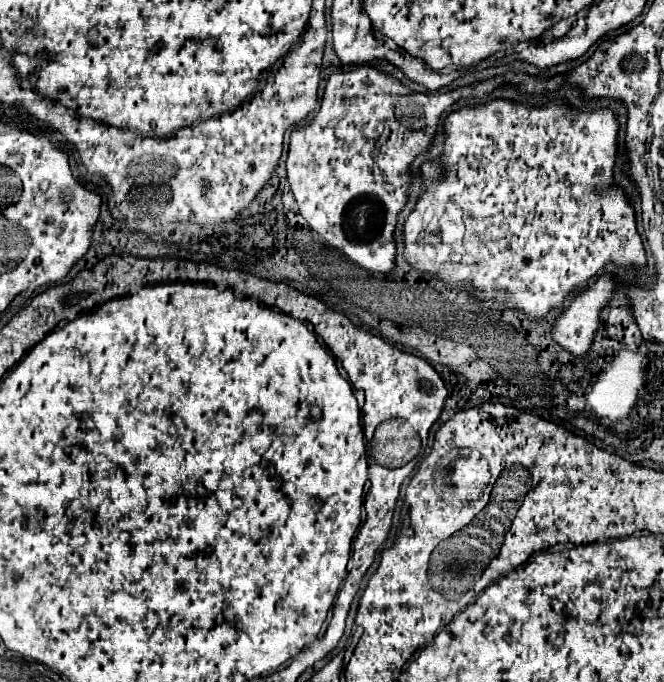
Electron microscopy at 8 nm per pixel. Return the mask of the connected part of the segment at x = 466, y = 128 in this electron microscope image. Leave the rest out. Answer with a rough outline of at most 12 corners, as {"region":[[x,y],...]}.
{"region":[[449,114],[421,276],[537,320],[645,266],[617,116]]}

